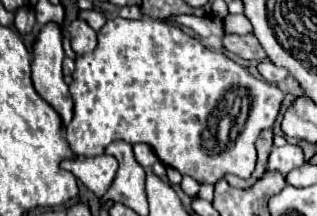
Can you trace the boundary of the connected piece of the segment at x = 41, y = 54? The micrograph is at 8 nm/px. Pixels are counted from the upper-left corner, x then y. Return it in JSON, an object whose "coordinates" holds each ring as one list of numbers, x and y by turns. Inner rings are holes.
{"coordinates":[[53,22,45,24,35,42,35,56,31,64,33,86,37,94,57,110,63,126,67,126,73,118,73,100,61,72,63,58,59,26]]}

